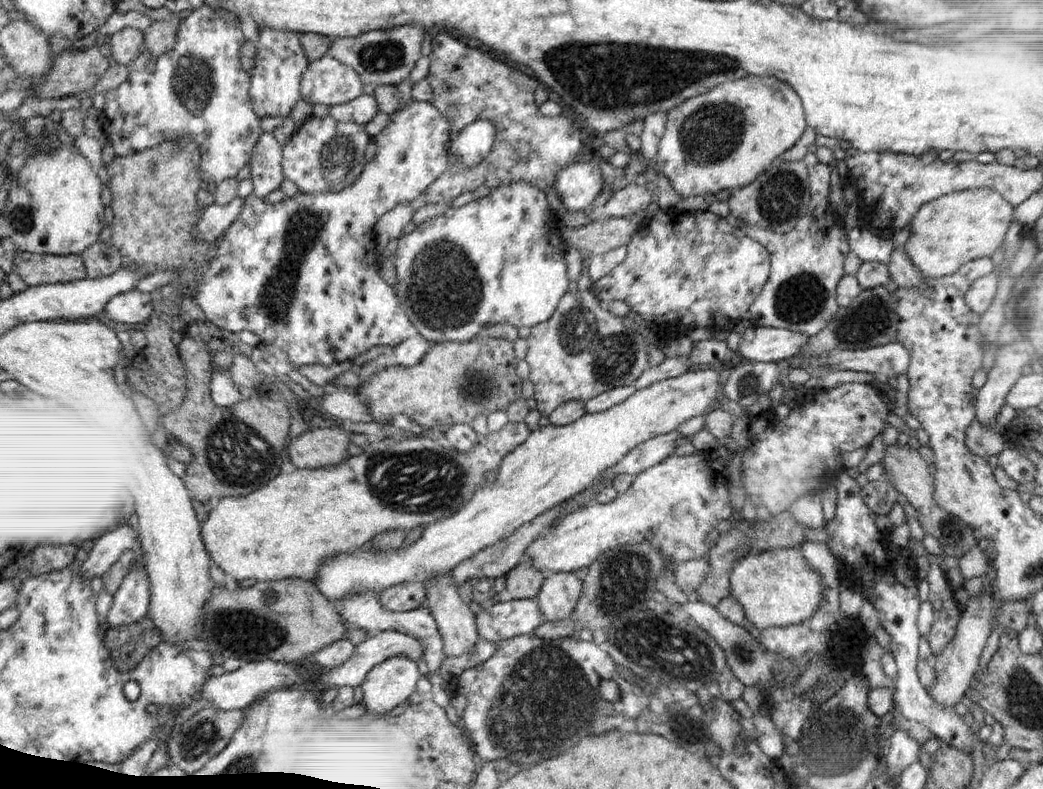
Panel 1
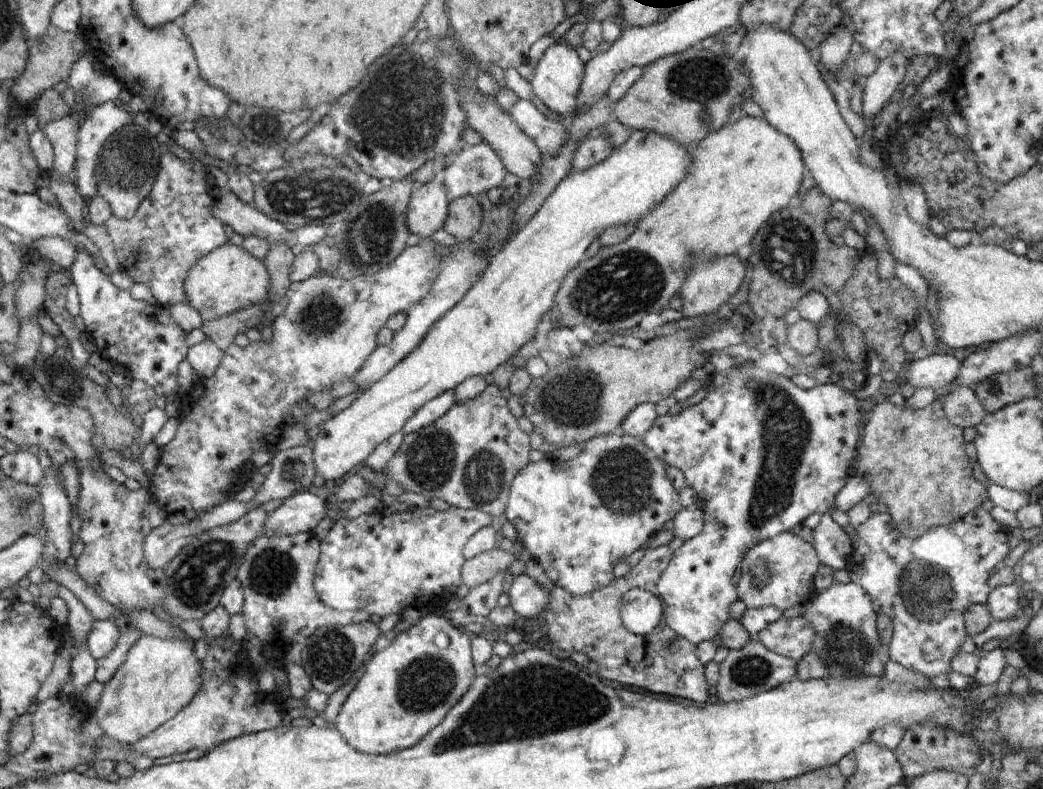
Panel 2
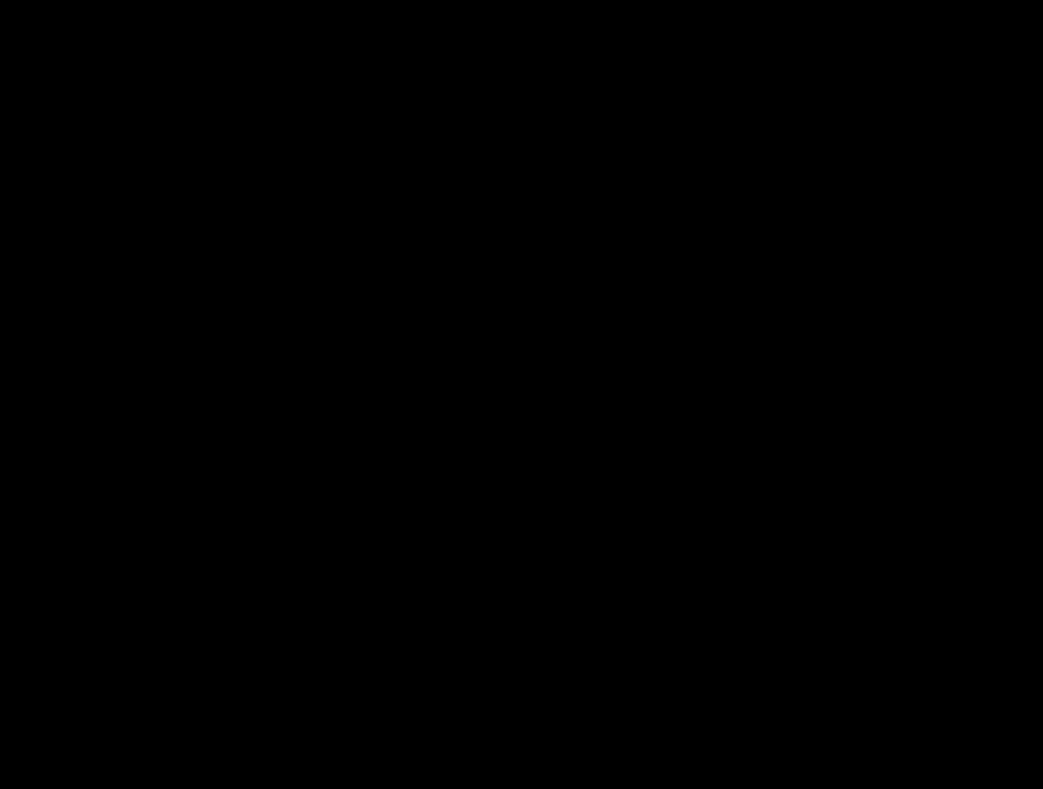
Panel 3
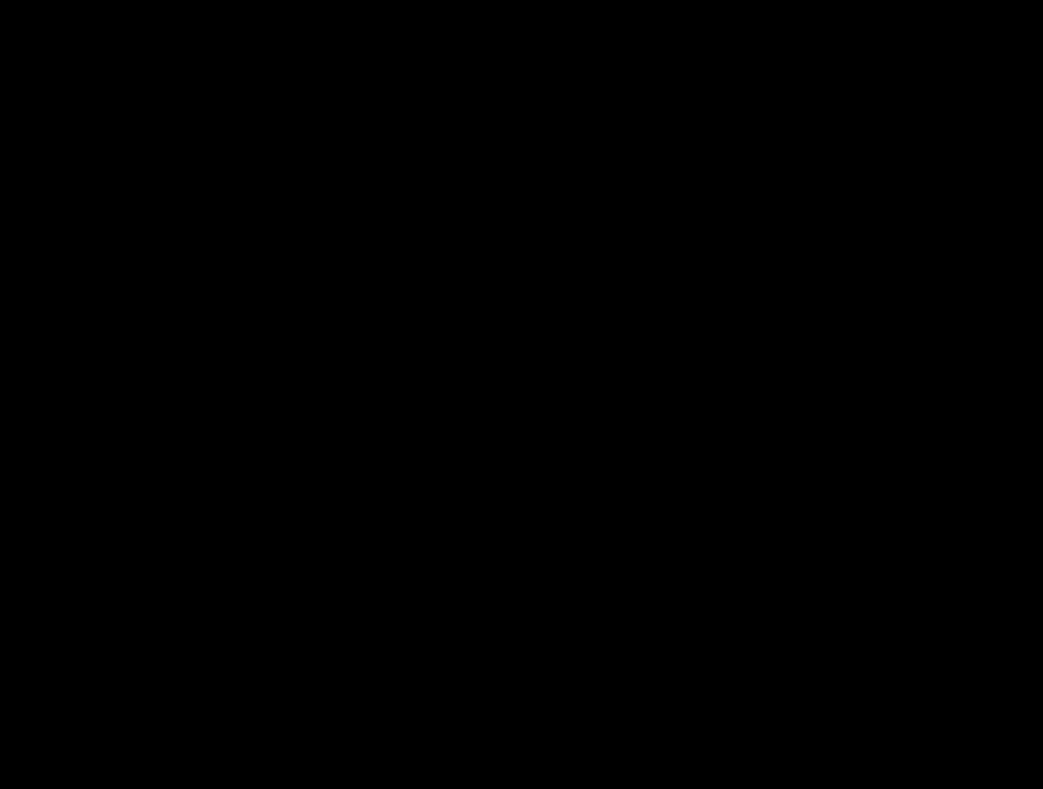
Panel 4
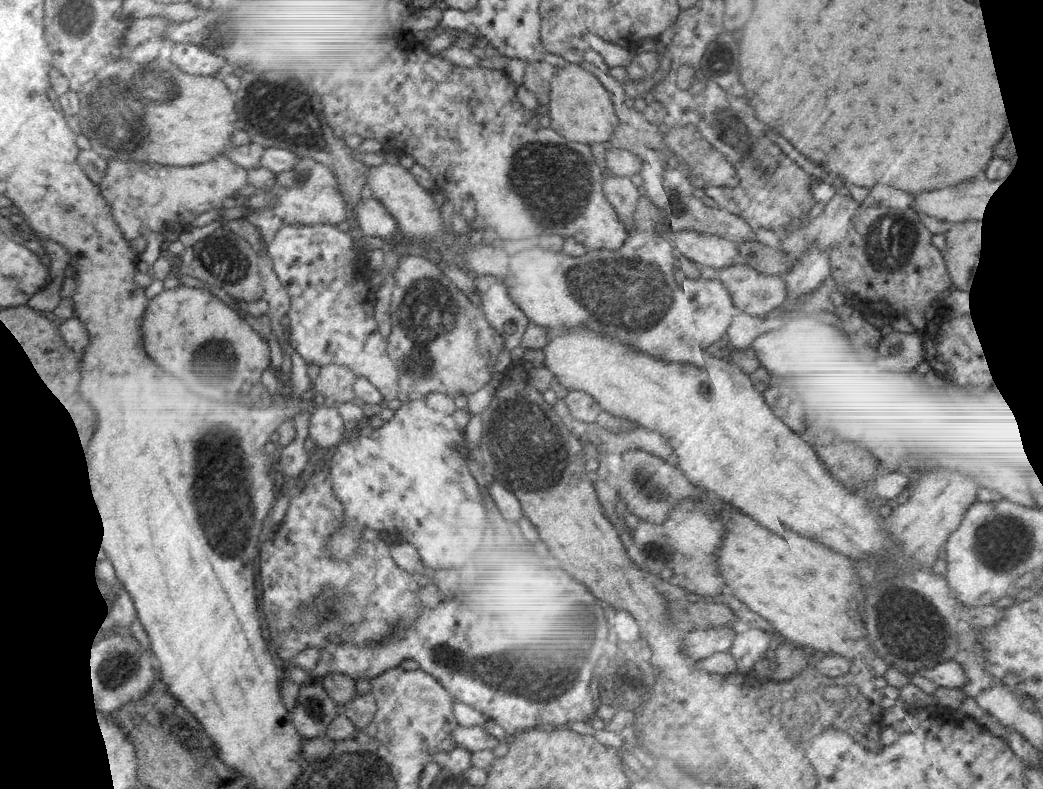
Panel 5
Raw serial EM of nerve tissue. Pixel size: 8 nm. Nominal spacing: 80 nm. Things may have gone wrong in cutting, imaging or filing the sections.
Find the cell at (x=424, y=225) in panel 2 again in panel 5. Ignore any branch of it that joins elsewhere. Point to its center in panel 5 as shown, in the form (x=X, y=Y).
(x=708, y=250)

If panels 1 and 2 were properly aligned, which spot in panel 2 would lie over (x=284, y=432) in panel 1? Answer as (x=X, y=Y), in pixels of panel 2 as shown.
(x=752, y=294)

